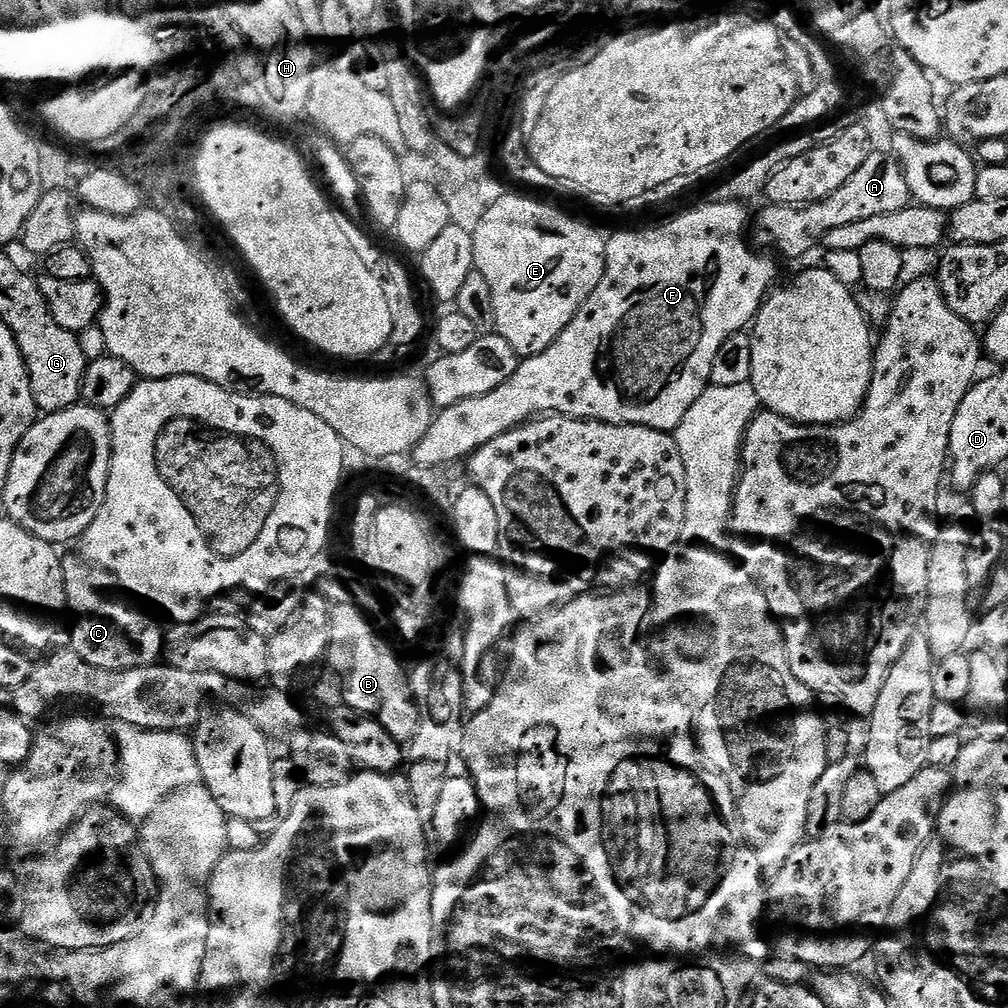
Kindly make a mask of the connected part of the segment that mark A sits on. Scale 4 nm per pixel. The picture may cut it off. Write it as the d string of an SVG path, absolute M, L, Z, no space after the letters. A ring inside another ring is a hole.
M869 151L866 162L862 162L862 166L858 166L858 170L854 170L854 174L850 174L850 178L842 186L838 186L838 190L834 190L834 194L830 194L825 200L819 200L813 204L768 204L760 212L760 217L755 217L754 232L756 228L757 245L773 244L778 251L784 256L801 256L807 257L810 248L817 247L818 242L823 241L826 234L830 234L830 230L834 230L834 226L846 226L846 222L862 222L862 218L874 218L874 214L882 214L883 212L893 212L894 210L902 210L909 207L912 195L906 186L906 178L902 174L899 162L895 156Z

